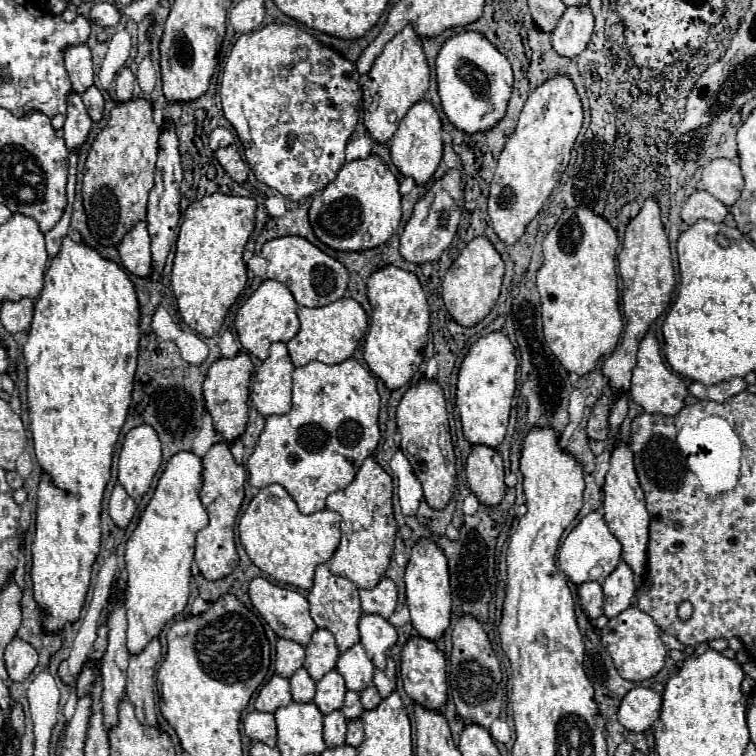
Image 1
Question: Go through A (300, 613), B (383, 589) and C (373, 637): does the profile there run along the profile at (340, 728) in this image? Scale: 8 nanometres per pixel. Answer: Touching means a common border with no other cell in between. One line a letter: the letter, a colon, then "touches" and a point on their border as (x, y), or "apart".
A: apart
B: apart
C: apart

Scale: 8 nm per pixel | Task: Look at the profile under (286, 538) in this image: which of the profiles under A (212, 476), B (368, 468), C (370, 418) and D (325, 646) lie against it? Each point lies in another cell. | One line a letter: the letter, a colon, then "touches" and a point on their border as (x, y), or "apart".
A: touches (235, 529)
B: touches (339, 531)
C: touches (292, 498)
D: apart

